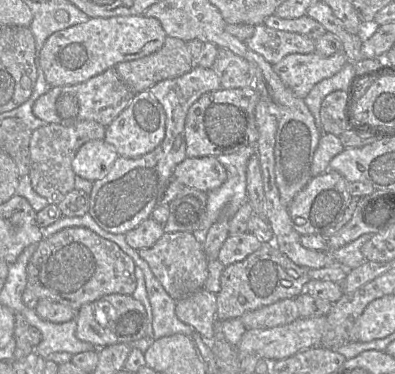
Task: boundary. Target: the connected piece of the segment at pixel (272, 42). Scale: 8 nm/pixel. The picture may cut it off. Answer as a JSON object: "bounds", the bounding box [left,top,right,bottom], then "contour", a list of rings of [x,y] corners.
{"bounds":[245,23,315,65],"contour":[[[264,23],[255,25],[253,35],[245,43],[271,65],[278,63],[288,54],[315,51],[314,40],[299,33],[270,28]]]}

